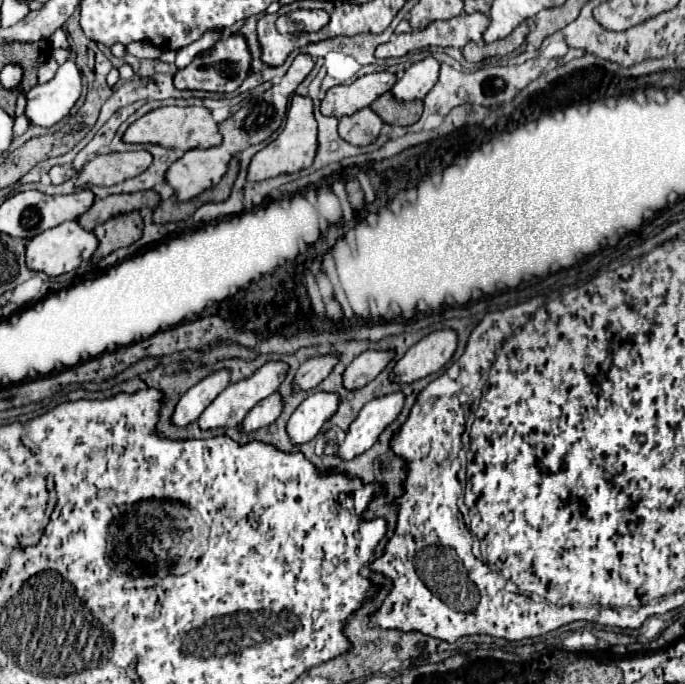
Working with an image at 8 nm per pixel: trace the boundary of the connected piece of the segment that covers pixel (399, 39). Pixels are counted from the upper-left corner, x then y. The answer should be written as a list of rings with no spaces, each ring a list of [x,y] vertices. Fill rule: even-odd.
[[[459,14],[449,20],[431,22],[423,30],[415,30],[409,34],[399,34],[387,44],[381,44],[375,50],[377,58],[399,58],[411,50],[425,48],[425,46],[453,46],[463,48],[467,42],[475,42],[483,46],[483,32],[489,24],[485,14]]]

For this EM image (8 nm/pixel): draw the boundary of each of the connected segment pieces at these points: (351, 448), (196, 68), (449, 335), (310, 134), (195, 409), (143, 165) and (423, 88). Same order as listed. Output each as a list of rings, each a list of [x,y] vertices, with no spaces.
[[[393,392],[387,396],[379,396],[371,402],[367,402],[355,422],[351,424],[345,442],[339,446],[339,456],[345,460],[351,460],[365,450],[369,450],[379,434],[397,420],[405,404],[405,394],[403,392]]]
[[[231,34],[227,38],[221,38],[213,48],[193,58],[189,66],[183,70],[177,70],[175,74],[175,88],[179,90],[209,90],[209,92],[221,92],[231,94],[235,92],[241,82],[251,72],[251,54],[247,50],[247,42],[239,34]]]
[[[435,330],[423,336],[407,354],[397,360],[391,380],[397,382],[415,382],[429,374],[439,372],[457,350],[457,332],[455,330]]]
[[[295,94],[287,110],[283,132],[251,158],[247,180],[259,182],[259,180],[275,178],[279,174],[293,174],[303,168],[309,168],[311,160],[315,158],[315,150],[317,150],[317,122],[313,118],[313,100]]]
[[[223,368],[223,370],[209,374],[199,384],[195,384],[191,390],[187,390],[175,408],[173,424],[187,426],[195,422],[201,416],[201,412],[227,388],[229,378],[231,378],[231,370]]]
[[[147,150],[101,154],[83,166],[75,180],[75,188],[81,190],[87,184],[115,186],[127,178],[139,176],[139,172],[145,172],[149,166],[151,154]]]
[[[425,58],[411,64],[405,74],[391,88],[395,100],[423,100],[425,94],[435,86],[439,78],[439,62],[435,58]]]

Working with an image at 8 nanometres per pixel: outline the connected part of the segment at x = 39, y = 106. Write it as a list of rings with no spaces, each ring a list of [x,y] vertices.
[[[67,60],[59,66],[57,74],[49,82],[29,90],[25,116],[31,124],[51,128],[69,114],[79,96],[81,72],[77,72],[75,62]]]

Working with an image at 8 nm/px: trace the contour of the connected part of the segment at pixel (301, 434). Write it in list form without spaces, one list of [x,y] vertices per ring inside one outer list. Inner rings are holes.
[[[315,392],[293,412],[287,432],[293,444],[305,444],[313,440],[323,424],[337,412],[339,396],[335,392]]]

